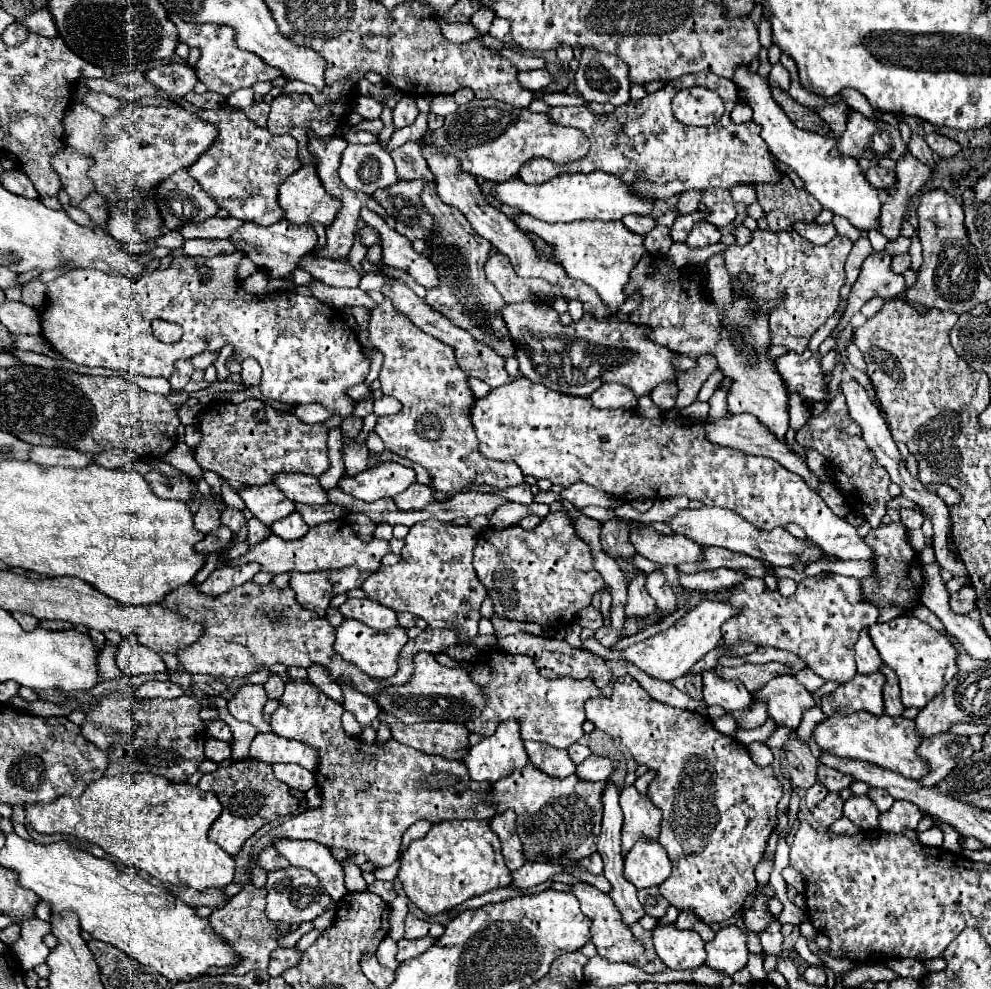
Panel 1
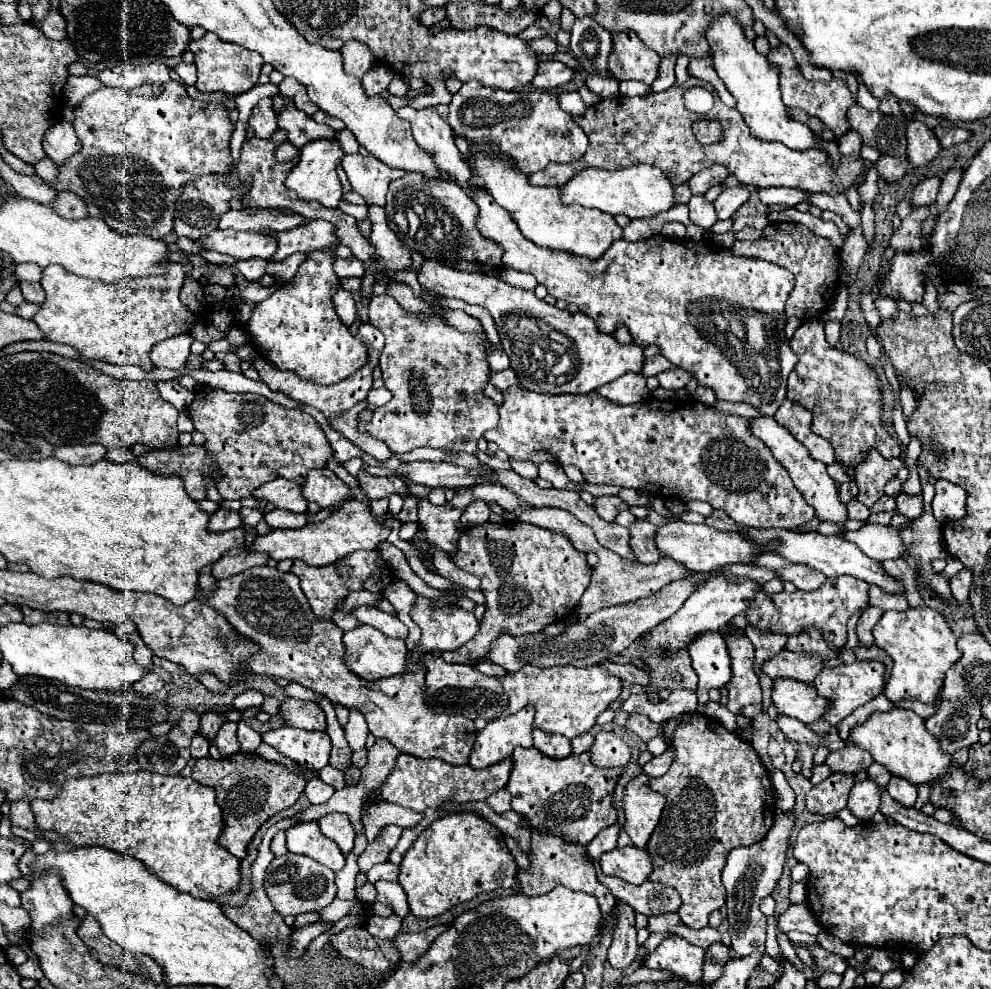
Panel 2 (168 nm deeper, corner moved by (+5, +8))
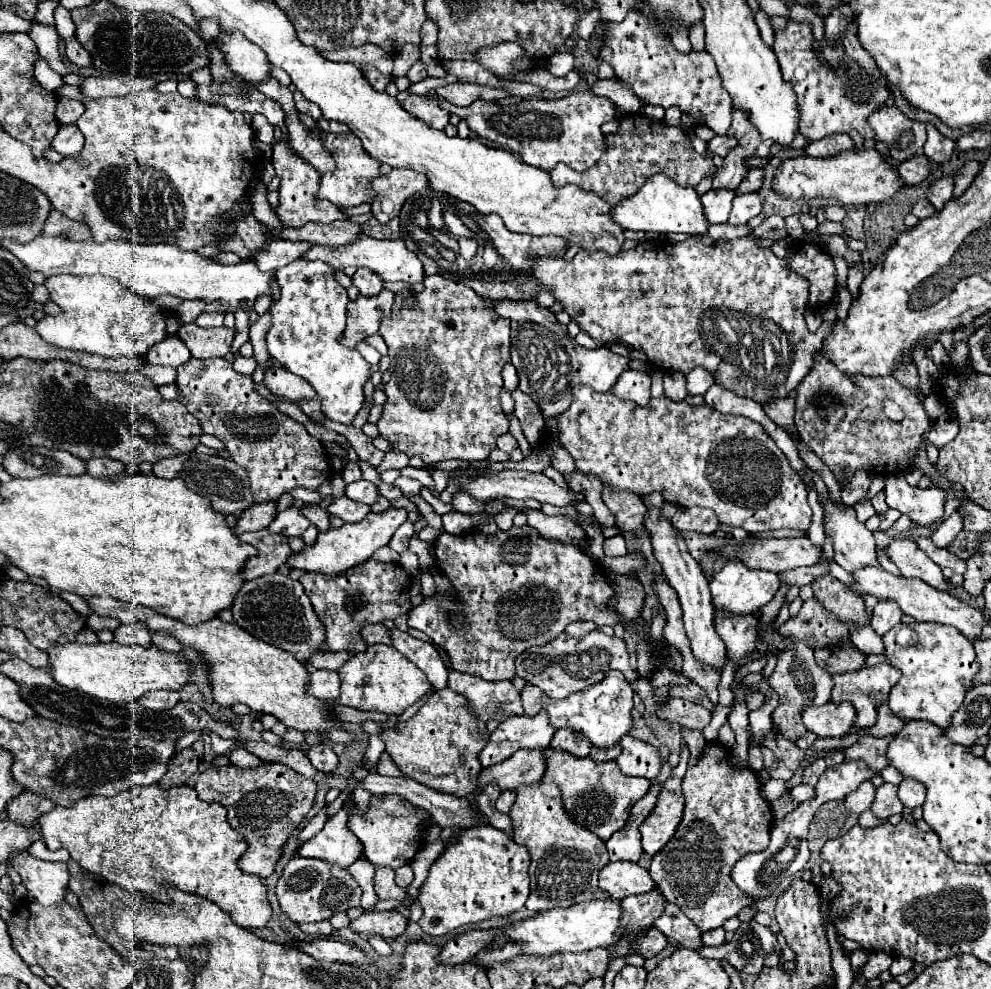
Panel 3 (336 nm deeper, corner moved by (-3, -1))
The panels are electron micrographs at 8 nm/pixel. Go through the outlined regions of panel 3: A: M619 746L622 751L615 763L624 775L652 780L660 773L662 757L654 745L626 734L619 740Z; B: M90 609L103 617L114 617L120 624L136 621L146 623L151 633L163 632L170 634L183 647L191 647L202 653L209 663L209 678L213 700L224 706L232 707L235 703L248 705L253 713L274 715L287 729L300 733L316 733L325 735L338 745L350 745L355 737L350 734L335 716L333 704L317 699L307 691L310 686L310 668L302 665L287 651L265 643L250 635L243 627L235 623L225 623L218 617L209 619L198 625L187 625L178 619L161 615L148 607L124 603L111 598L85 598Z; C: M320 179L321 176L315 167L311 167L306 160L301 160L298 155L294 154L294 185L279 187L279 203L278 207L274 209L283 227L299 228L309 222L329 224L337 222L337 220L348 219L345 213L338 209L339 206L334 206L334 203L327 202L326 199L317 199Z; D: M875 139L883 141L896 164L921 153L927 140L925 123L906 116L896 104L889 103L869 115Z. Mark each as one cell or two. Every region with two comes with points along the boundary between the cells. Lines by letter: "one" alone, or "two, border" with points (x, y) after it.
A: one
B: one
C: one
D: one

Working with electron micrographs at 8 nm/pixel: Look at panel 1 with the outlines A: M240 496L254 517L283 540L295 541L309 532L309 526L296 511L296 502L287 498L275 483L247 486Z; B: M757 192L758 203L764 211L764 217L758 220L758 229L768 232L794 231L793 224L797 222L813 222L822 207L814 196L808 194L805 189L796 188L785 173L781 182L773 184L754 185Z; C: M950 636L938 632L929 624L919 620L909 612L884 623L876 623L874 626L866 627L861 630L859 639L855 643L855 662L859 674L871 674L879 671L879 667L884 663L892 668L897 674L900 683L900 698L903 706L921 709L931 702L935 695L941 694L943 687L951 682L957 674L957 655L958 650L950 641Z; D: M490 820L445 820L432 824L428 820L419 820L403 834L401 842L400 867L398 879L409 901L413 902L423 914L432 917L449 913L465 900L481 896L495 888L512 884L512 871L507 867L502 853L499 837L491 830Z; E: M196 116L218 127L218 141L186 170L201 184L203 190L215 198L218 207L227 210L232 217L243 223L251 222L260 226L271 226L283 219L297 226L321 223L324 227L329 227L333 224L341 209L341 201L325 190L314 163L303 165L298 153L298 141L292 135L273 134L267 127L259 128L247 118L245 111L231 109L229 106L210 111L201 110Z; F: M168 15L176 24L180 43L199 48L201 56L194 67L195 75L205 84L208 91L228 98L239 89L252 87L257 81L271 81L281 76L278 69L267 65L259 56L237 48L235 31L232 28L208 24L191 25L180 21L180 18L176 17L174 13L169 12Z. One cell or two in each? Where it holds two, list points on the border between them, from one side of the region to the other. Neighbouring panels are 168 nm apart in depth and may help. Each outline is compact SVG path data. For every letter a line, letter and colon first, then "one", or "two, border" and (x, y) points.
A: two, border (295, 512), (276, 519), (269, 526)
B: one
C: two, border (869, 627), (868, 634), (870, 639), (884, 662)
D: two, border (432, 824), (424, 836), (415, 839), (401, 852)
E: two, border (304, 165), (294, 171), (278, 187), (277, 200), (284, 213), (284, 218)
F: one

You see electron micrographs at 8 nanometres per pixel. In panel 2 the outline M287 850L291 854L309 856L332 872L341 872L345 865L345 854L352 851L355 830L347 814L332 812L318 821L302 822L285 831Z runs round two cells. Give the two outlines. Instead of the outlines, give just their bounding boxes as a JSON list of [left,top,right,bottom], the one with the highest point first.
[[317,812,356,855],[285,821,344,873]]

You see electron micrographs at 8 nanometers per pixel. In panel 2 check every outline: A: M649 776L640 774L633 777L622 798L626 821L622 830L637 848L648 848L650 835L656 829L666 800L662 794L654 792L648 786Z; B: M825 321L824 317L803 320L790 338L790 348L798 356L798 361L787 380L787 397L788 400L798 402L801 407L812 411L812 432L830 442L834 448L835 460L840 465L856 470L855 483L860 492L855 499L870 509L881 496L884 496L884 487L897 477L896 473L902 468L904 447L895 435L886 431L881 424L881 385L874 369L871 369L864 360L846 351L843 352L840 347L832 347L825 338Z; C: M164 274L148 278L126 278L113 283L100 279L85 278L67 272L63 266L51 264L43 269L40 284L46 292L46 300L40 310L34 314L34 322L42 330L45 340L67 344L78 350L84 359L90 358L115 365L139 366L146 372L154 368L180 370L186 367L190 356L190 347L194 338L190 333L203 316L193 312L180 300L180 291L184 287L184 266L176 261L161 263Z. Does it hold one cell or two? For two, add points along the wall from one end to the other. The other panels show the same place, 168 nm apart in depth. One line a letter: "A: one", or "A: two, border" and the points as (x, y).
A: one
B: two, border (902, 456), (887, 458), (878, 451), (870, 450), (861, 461), (850, 466)
C: two, border (189, 333), (174, 335), (159, 341), (149, 351), (149, 358), (155, 366)

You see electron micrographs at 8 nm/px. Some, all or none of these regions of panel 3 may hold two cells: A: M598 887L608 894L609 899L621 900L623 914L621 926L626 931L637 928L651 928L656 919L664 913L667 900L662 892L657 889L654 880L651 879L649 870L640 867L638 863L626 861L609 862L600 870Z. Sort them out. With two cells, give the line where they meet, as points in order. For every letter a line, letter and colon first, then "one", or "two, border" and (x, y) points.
A: two, border (654, 886), (643, 893), (625, 896), (621, 900)

